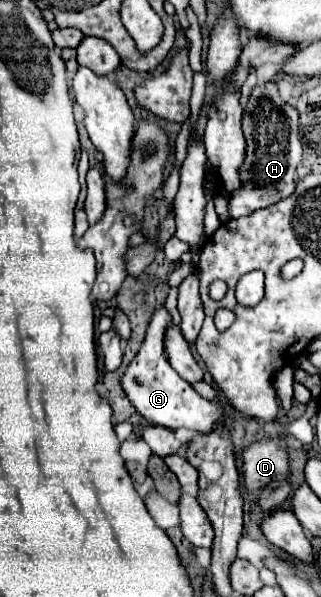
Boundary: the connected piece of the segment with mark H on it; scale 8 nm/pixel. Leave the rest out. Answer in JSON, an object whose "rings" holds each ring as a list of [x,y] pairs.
{"rings":[[[253,88],[243,112],[243,132],[247,140],[247,156],[241,168],[243,188],[229,200],[231,218],[249,216],[255,210],[269,208],[279,200],[285,200],[295,190],[295,168],[301,160],[301,140],[297,126],[297,110],[285,106],[271,88]]]}

